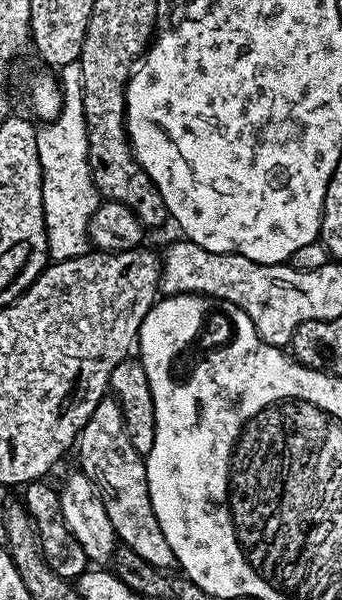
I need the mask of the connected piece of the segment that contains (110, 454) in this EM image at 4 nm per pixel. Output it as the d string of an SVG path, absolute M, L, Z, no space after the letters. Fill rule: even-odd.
M106 397L99 401L99 405L95 405L95 413L91 413L87 425L83 425L75 444L76 451L81 458L80 470L85 472L99 493L118 540L139 553L143 561L159 569L168 571L176 568L177 558L171 545L167 545L167 537L163 537L163 529L159 529L159 517L155 517L155 509L151 505L144 458L137 452L135 445L131 445L129 434L125 432L123 413L116 399Z

